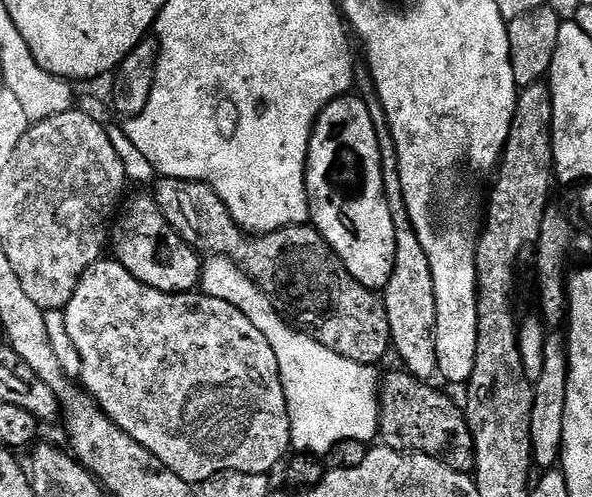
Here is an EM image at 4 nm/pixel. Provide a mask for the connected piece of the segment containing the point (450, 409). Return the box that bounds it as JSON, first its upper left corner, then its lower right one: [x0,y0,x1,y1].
[378,369,475,473]

